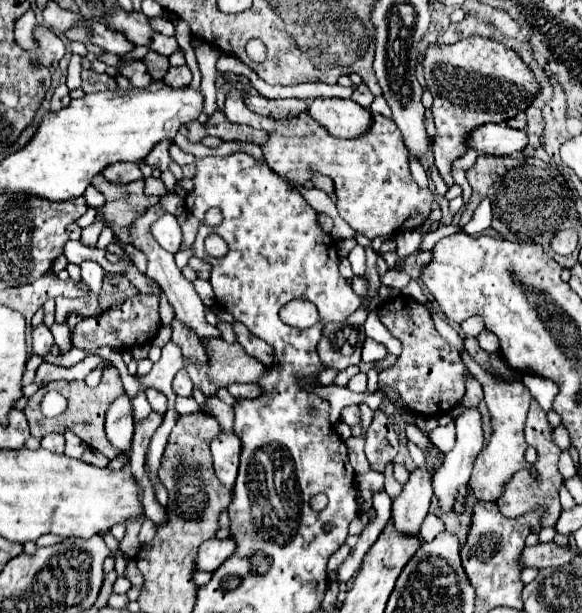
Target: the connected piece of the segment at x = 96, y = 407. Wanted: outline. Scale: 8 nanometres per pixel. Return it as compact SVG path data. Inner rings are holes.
M110 367L110 369L104 369L104 375L102 375L102 381L98 387L88 387L84 381L52 381L44 387L38 389L38 393L34 393L30 399L28 399L28 405L24 409L24 415L30 423L30 431L36 439L42 439L46 437L48 433L64 433L64 431L72 431L74 435L78 435L88 447L100 451L103 455L108 457L110 460L114 459L119 455L119 451L110 445L106 433L104 433L104 419L106 419L106 411L108 411L108 405L112 405L112 401L124 393L124 387L122 387L122 381L120 381L120 375L116 371L116 367ZM48 391L58 391L62 393L66 399L68 399L68 409L58 415L58 417L44 417L42 411L40 411L40 401L42 397L48 393Z

